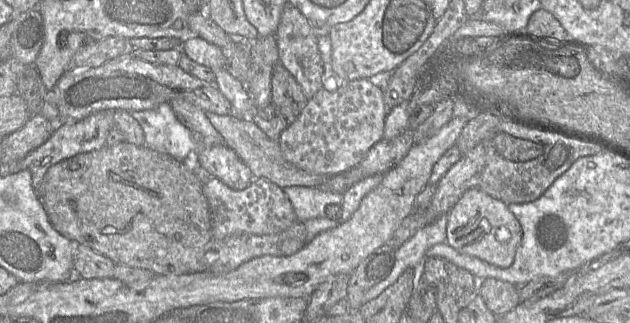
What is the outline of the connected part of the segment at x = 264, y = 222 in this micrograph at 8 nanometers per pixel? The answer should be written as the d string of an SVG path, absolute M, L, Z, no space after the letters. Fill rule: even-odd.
M203 176L202 189L210 209L212 238L216 240L241 233L276 234L288 229L298 220L283 190L264 178L253 178L247 188L237 191L217 178Z

